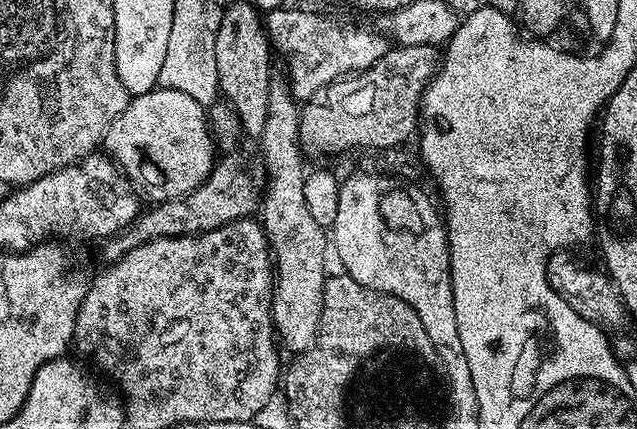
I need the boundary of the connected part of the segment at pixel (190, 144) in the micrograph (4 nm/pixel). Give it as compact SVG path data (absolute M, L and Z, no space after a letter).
M158 86L130 98L127 109L105 132L103 147L125 178L149 201L178 199L191 193L215 166L215 144L206 108L187 93Z

